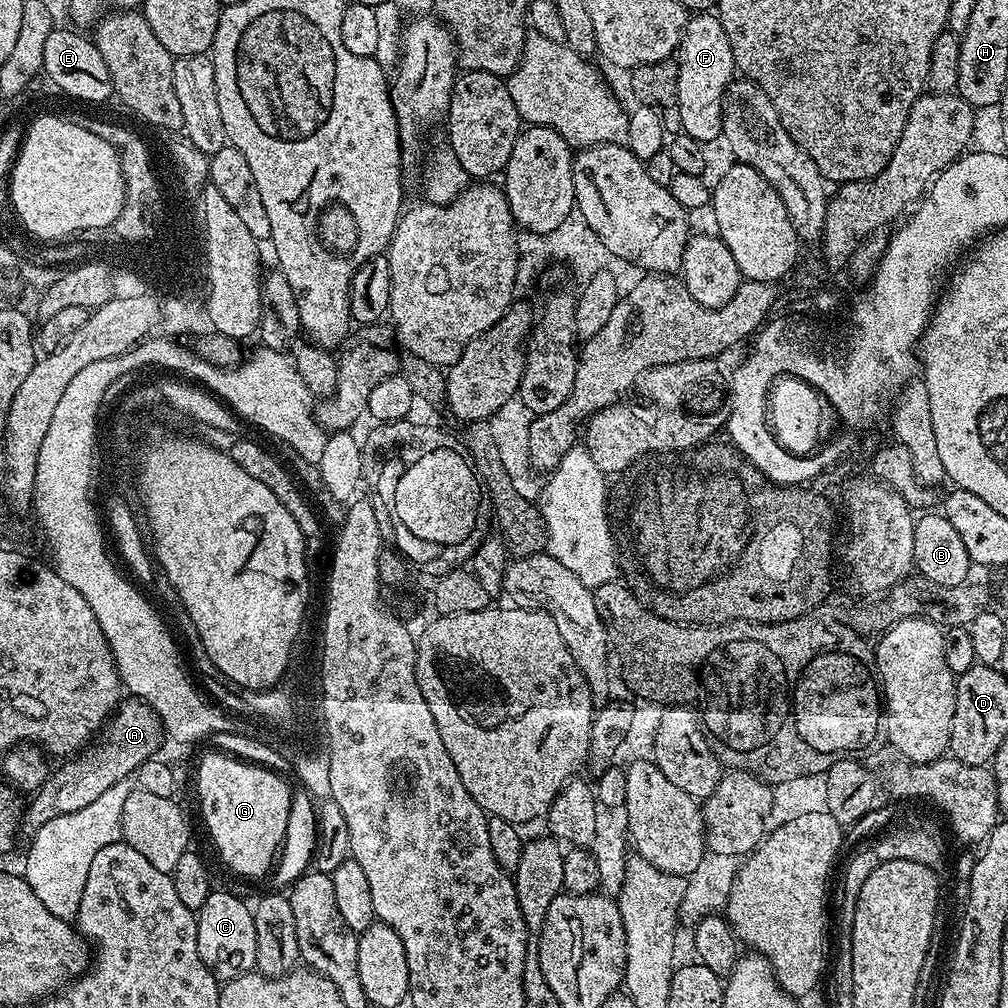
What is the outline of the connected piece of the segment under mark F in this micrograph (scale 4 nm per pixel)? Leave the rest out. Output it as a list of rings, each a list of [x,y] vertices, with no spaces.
[[[705,10],[689,15],[678,49],[677,106],[681,114],[683,133],[708,146],[711,140],[721,139],[722,102],[737,71],[730,38],[720,17]]]

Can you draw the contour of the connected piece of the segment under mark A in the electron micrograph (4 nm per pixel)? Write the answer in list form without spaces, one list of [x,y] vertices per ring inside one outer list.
[[[135,698],[125,699],[117,704],[102,735],[93,739],[87,748],[77,752],[75,756],[65,759],[61,768],[53,767],[46,782],[42,782],[40,789],[27,801],[23,835],[26,834],[25,837],[28,838],[35,836],[36,831],[52,818],[62,818],[62,814],[74,814],[74,810],[90,806],[90,802],[95,802],[105,790],[110,790],[114,782],[129,779],[137,768],[159,753],[156,751],[160,748],[160,739],[163,741],[165,736],[160,719],[149,704]]]

